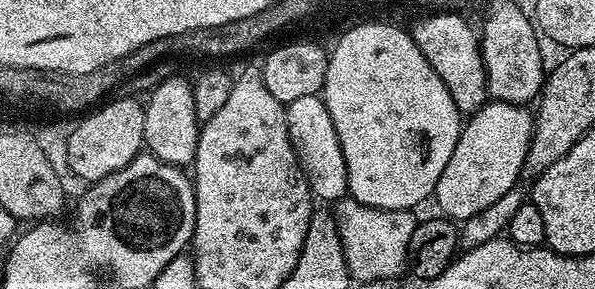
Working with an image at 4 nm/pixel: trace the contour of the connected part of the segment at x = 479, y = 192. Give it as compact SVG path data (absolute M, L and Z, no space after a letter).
M489 101L475 112L463 124L460 132L460 140L450 153L450 161L446 161L446 169L442 169L442 177L438 177L438 185L434 192L434 200L441 207L443 214L453 221L463 221L482 213L482 209L490 209L498 197L502 197L507 191L517 186L516 178L520 171L525 170L528 162L528 146L532 141L534 128L534 115L527 106L519 106L512 103Z

